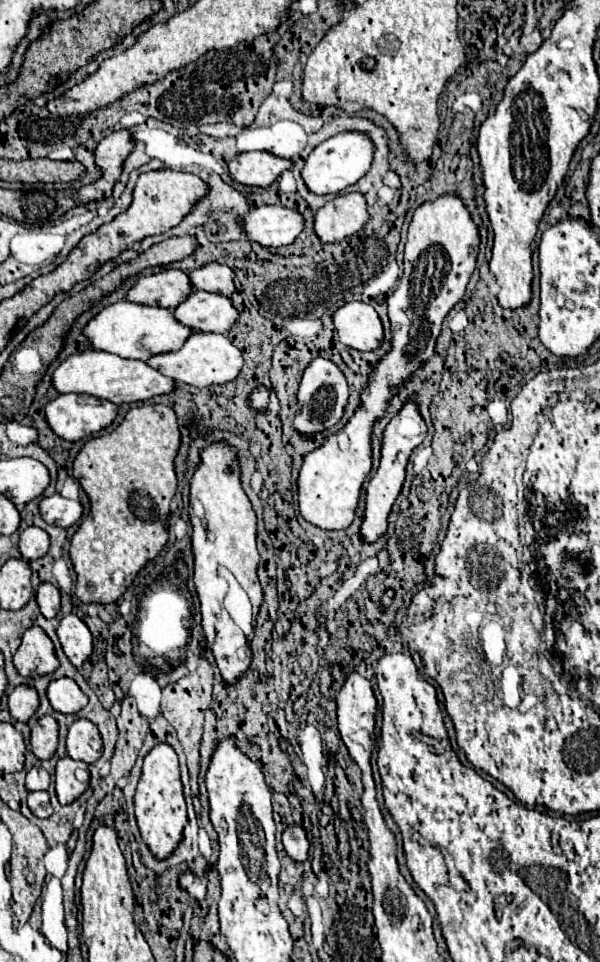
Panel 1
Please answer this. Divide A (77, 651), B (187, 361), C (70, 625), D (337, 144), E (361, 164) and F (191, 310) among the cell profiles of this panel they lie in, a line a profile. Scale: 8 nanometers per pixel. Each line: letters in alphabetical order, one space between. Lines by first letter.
A C
B
D E
F

